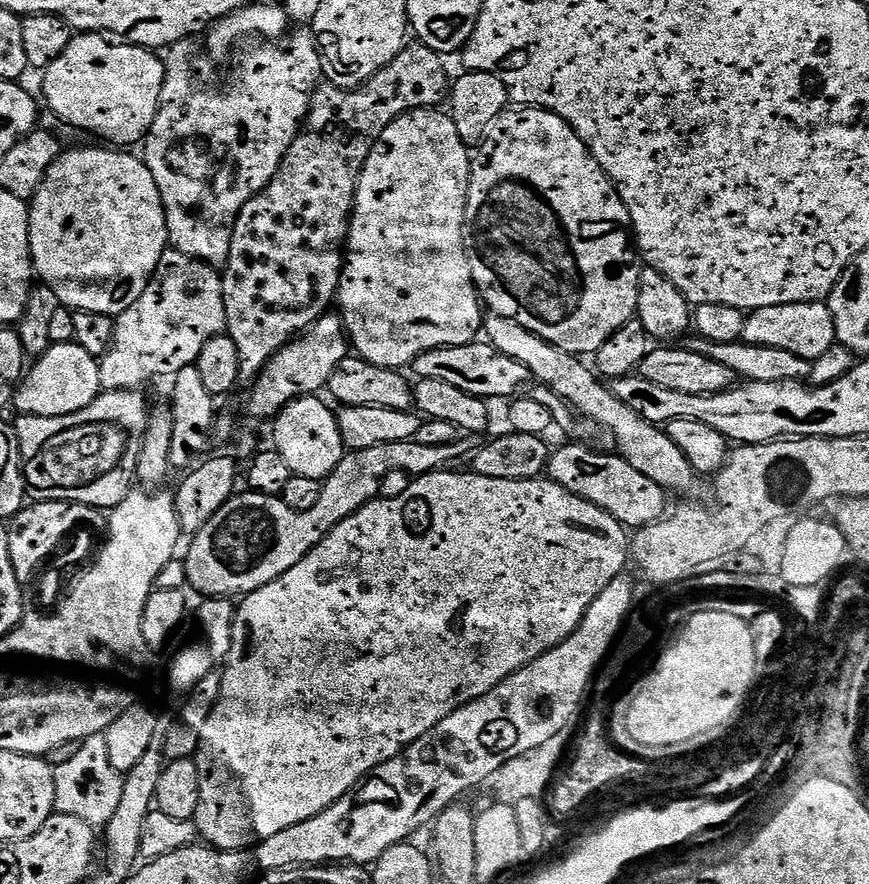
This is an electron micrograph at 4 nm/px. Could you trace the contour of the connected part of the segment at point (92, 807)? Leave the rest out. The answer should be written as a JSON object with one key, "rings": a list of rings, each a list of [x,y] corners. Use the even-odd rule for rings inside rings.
{"rings":[[[103,734],[91,736],[77,748],[80,749],[69,760],[57,763],[54,768],[56,812],[82,818],[82,822],[93,826],[106,825],[114,818],[114,810],[118,810],[124,776],[111,766]]]}

